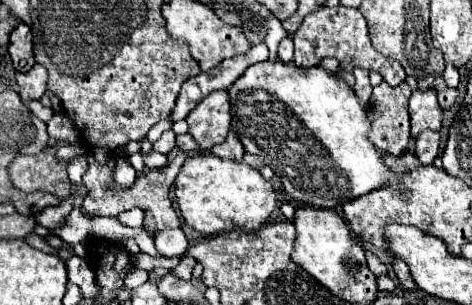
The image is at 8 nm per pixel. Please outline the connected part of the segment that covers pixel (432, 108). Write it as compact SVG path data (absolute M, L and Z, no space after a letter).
M417 90L409 98L411 136L417 138L423 130L439 130L443 110L437 102L435 90Z

